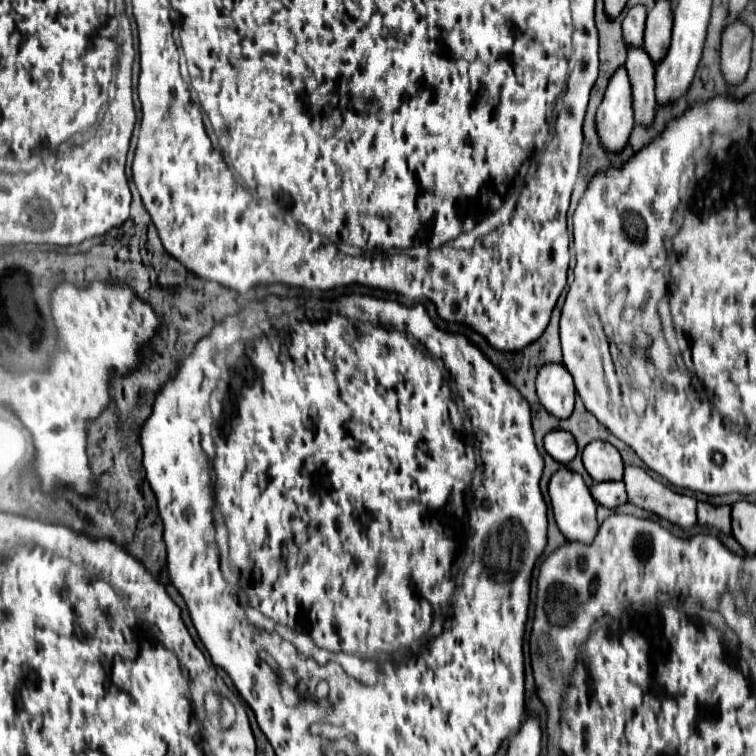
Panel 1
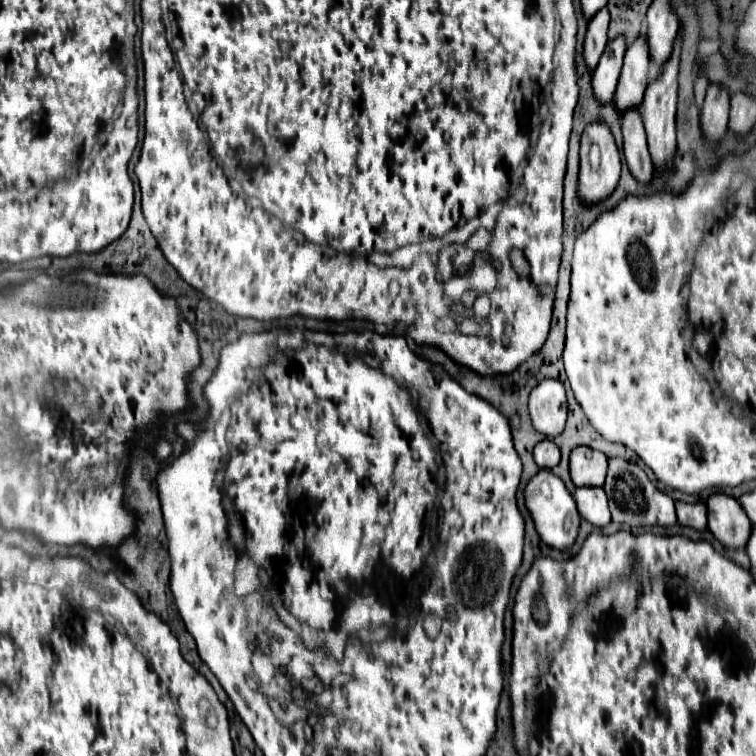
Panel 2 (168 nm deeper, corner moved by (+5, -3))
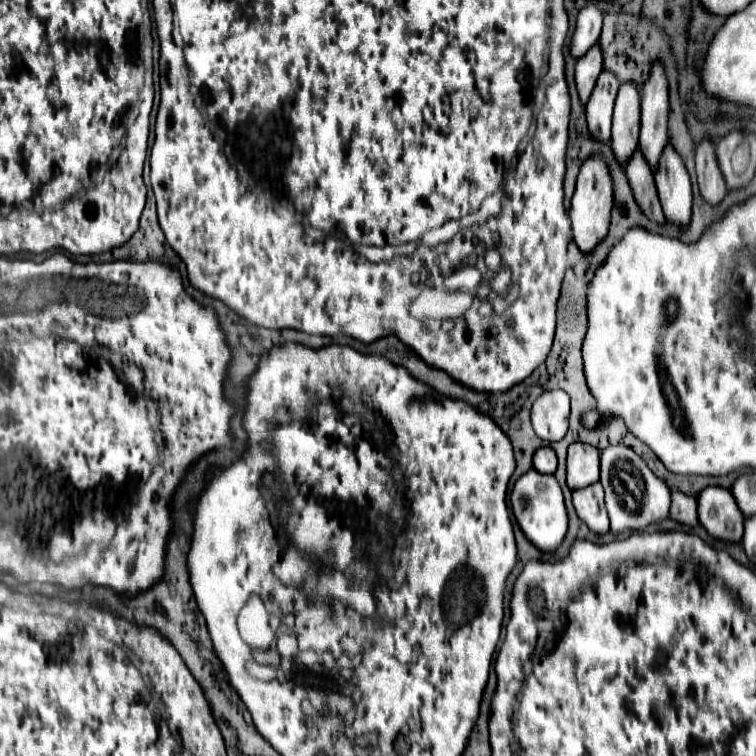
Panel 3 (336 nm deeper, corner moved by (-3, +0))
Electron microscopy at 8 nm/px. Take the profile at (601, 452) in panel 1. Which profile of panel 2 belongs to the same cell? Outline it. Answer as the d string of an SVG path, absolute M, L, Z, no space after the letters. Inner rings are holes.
M576 447L570 455L570 479L576 487L602 487L608 457L590 447Z

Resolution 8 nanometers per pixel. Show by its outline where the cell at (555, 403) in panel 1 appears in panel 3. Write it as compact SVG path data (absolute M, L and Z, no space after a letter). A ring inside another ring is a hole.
M546 390L532 406L534 432L548 442L562 440L568 430L570 398L564 390Z

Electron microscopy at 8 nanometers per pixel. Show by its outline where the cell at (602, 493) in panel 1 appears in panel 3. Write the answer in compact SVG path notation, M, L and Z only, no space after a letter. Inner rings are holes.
M596 482L588 488L574 490L572 492L572 502L574 508L584 524L588 524L590 530L598 534L608 534L610 532L610 520L604 508L604 490L602 484Z

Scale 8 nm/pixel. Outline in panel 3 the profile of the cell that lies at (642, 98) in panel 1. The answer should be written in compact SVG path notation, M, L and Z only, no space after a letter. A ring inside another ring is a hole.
M640 148L634 150L634 154L628 158L626 164L626 174L630 180L630 188L636 196L636 202L644 210L644 214L660 224L664 224L664 212L658 200L656 184L654 184L654 174L648 164L648 160L642 156Z

